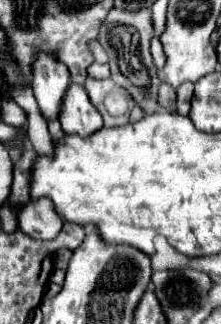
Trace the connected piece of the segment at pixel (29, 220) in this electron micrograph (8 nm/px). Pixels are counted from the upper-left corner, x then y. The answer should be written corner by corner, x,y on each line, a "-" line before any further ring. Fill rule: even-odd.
39,199
37,203
27,203
19,213
19,229
31,239
51,241
61,233
61,219
53,211
49,199

